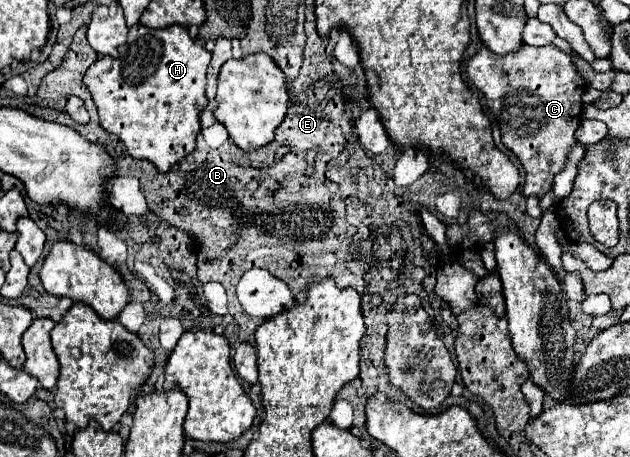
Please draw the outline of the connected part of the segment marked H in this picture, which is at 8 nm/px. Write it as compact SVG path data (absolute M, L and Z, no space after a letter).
M137 23L129 29L127 43L119 47L119 57L104 56L97 59L87 69L83 81L97 105L101 127L117 135L125 143L131 157L147 159L165 173L195 149L195 137L201 131L199 111L207 105L205 71L209 61L211 53L203 45L195 43L185 27L173 25L167 29L149 29Z

